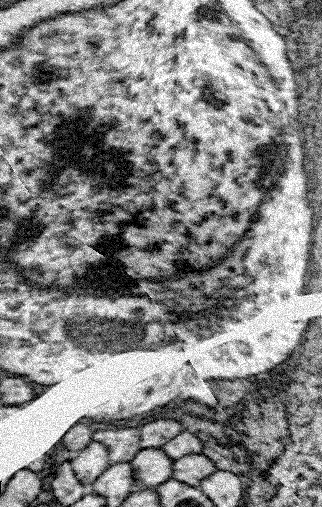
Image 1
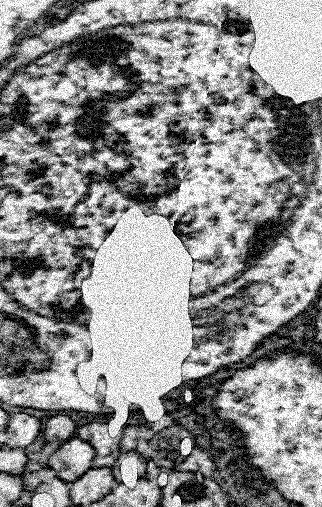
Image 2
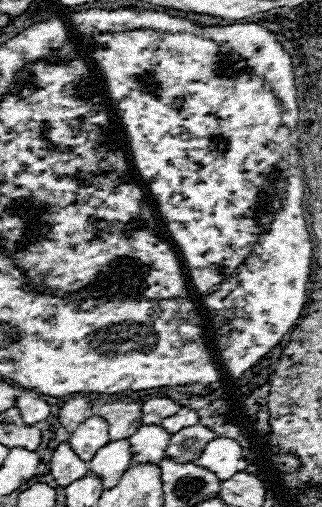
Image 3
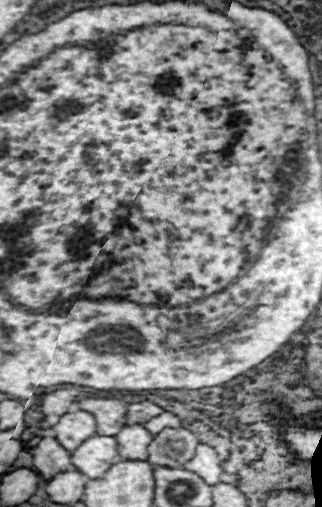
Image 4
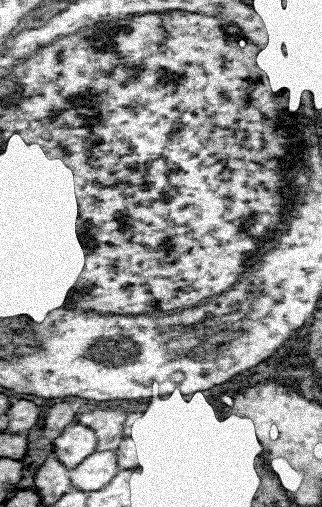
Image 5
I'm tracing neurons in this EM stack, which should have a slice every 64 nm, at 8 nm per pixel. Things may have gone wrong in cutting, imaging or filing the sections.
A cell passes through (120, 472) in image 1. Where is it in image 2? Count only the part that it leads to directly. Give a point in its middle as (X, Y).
(89, 489)

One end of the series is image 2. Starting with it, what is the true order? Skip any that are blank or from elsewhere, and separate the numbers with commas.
2, 5, 4, 3, 1

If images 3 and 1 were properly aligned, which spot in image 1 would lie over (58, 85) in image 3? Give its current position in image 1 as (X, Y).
(17, 71)

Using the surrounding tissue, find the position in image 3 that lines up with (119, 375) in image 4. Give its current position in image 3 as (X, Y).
(131, 377)

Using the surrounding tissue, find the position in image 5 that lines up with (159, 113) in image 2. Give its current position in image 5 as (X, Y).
(160, 102)

